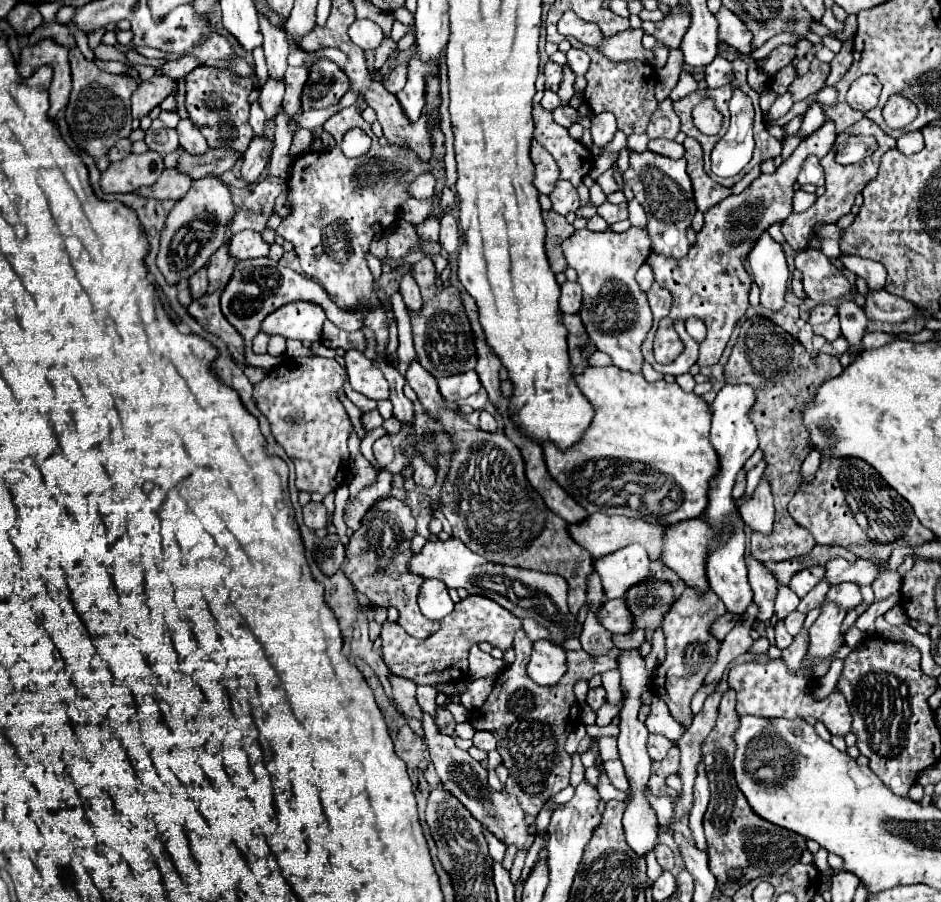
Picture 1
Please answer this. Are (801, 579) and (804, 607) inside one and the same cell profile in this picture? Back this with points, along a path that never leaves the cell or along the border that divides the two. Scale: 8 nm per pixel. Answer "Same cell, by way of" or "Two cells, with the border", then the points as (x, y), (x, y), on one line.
Two cells, with the border (800, 598), (803, 598), (805, 595), (807, 595), (807, 593), (810, 593), (811, 589), (814, 589), (815, 585), (818, 585), (823, 580)

